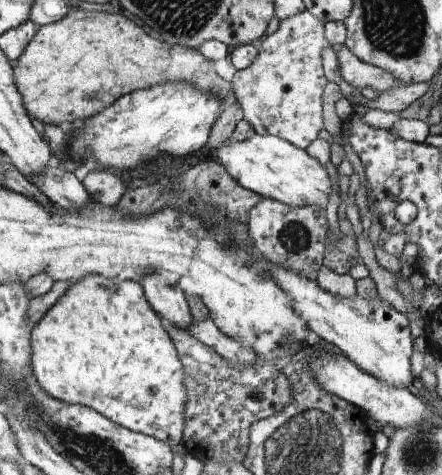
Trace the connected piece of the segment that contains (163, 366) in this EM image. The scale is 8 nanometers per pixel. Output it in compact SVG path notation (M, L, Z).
M88 275L73 283L68 292L56 302L47 315L36 325L33 325L31 332L31 370L40 387L52 398L59 399L60 402L80 403L82 406L88 406L102 414L105 418L111 419L119 426L129 430L154 436L163 442L168 442L171 447L175 447L182 442L182 430L184 430L184 404L186 404L186 388L184 388L184 370L182 362L178 357L178 352L174 347L174 342L170 339L166 328L163 327L162 319L157 315L154 308L147 300L146 292L143 286L137 280L123 281L122 279L110 279L104 275Z

